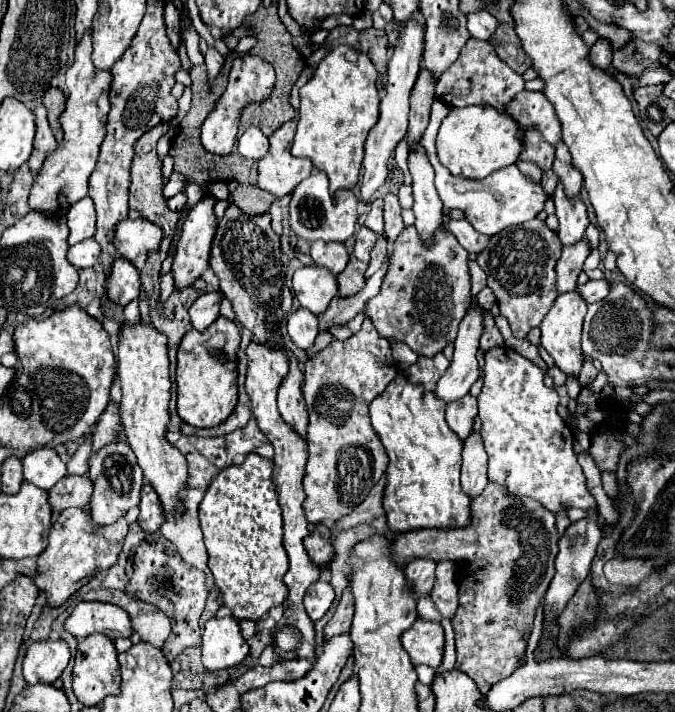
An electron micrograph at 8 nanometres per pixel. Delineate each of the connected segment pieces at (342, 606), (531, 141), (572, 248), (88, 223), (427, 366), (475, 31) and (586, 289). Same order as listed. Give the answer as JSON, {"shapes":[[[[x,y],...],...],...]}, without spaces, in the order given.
{"shapes":[[[[349,586],[345,588],[339,606],[333,614],[333,618],[329,620],[329,624],[325,626],[325,638],[329,638],[329,634],[345,634],[351,628],[351,620],[353,620],[353,594],[349,590]]],[[[535,126],[525,128],[525,150],[521,152],[521,160],[533,160],[545,170],[553,164],[553,152],[555,148],[547,140],[543,140]]],[[[587,238],[579,240],[575,244],[563,246],[563,254],[557,260],[557,268],[555,268],[557,270],[557,290],[561,294],[569,292],[569,290],[575,290],[577,276],[581,274],[583,262],[589,256],[589,252],[591,252],[591,248],[589,248]]],[[[87,196],[81,202],[75,202],[67,214],[67,226],[69,226],[69,246],[93,238],[95,234],[95,208],[93,208],[93,200]]],[[[437,354],[433,358],[419,358],[417,364],[409,368],[409,382],[421,384],[425,392],[435,390],[437,380],[447,372],[449,360],[443,354]]],[[[481,10],[481,12],[467,14],[467,30],[473,38],[489,40],[493,36],[495,28],[497,28],[497,20],[489,12]]],[[[603,278],[603,280],[589,280],[585,286],[579,286],[579,292],[581,292],[581,296],[585,298],[587,304],[603,300],[609,294],[609,290],[611,290],[611,282],[607,278]]]]}

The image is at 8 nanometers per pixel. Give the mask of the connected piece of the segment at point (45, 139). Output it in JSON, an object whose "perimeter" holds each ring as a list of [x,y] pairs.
{"perimeter":[[[37,106],[33,110],[35,114],[35,126],[37,126],[37,132],[35,132],[35,140],[33,140],[33,152],[29,156],[29,168],[33,174],[37,174],[37,170],[41,168],[41,162],[45,160],[45,154],[49,154],[49,150],[57,148],[57,140],[53,138],[53,132],[49,128],[49,122],[47,122],[47,110],[45,106]]]}

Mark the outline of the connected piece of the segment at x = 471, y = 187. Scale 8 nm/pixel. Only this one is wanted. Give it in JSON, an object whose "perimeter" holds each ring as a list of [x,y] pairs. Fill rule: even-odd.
{"perimeter":[[[439,98],[433,100],[433,106],[431,106],[431,122],[421,138],[421,146],[435,170],[435,188],[443,200],[443,206],[447,210],[453,210],[453,208],[459,208],[463,210],[465,214],[465,220],[481,234],[485,236],[493,236],[497,234],[499,230],[507,228],[507,226],[513,226],[513,224],[521,224],[521,222],[527,222],[531,218],[535,218],[549,194],[541,188],[541,182],[535,182],[531,180],[527,174],[523,174],[515,164],[513,166],[505,166],[501,170],[495,170],[493,174],[489,174],[487,178],[481,178],[481,180],[475,180],[475,178],[457,178],[453,176],[449,170],[445,170],[445,166],[439,162],[437,158],[437,150],[435,150],[435,138],[437,138],[437,130],[439,130],[439,124],[443,122],[443,118],[449,114],[449,106],[445,102],[441,102]]]}

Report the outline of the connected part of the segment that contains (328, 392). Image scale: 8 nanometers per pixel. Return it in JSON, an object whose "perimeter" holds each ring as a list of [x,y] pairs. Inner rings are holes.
{"perimeter":[[[365,316],[357,334],[345,342],[333,340],[305,364],[303,396],[309,412],[307,466],[303,488],[307,494],[305,516],[309,524],[339,520],[353,512],[387,470],[385,448],[369,422],[369,402],[379,396],[397,376],[391,344],[379,336],[371,318]]]}

